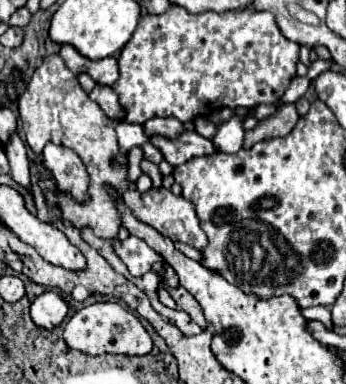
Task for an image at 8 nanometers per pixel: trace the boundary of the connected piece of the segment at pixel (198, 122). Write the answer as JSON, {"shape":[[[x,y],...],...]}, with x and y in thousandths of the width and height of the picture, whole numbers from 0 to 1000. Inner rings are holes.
{"shape":[[[566,307],[561,313],[561,339],[590,359],[613,359],[624,349],[624,323],[607,307]]]}

